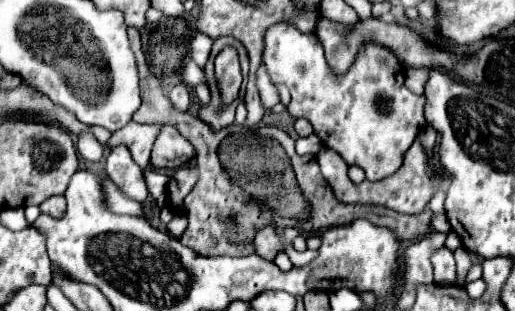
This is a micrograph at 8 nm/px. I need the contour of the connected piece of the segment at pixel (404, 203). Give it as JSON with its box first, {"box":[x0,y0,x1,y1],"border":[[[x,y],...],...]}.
{"box":[318,140,444,214],"border":[[[414,140],[414,144],[406,150],[404,154],[404,164],[400,166],[398,172],[394,172],[392,176],[384,178],[382,182],[370,182],[364,180],[362,184],[352,184],[352,180],[348,178],[348,172],[342,170],[342,158],[340,154],[332,152],[330,148],[322,148],[318,154],[318,164],[322,168],[322,176],[330,182],[330,186],[334,188],[334,194],[338,200],[342,202],[360,202],[360,204],[374,204],[374,206],[386,206],[390,210],[402,212],[402,214],[422,214],[430,200],[434,198],[436,190],[444,186],[444,176],[438,170],[438,166],[434,166],[434,154],[428,154],[424,150],[424,146],[420,144],[420,140]]]}

